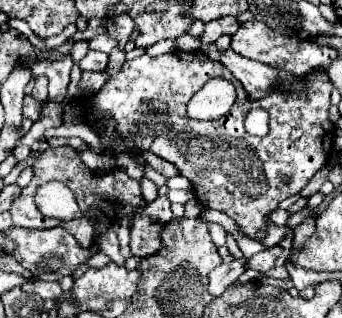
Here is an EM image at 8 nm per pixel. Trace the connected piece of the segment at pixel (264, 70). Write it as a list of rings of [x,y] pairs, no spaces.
[[[210,44],[206,48],[206,56],[210,60],[216,60],[220,64],[224,64],[236,80],[242,82],[246,94],[250,100],[260,100],[262,96],[266,96],[266,92],[270,92],[270,88],[282,80],[296,80],[294,76],[280,72],[278,68],[260,64],[260,62],[252,62],[244,56],[238,56],[232,48],[228,48],[226,52],[218,52],[214,44]]]

